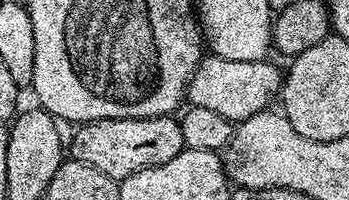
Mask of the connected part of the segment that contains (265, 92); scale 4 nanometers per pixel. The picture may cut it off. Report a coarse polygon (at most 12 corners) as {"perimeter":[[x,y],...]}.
{"perimeter":[[202,57],[189,106],[246,122],[281,92],[269,60]]}

